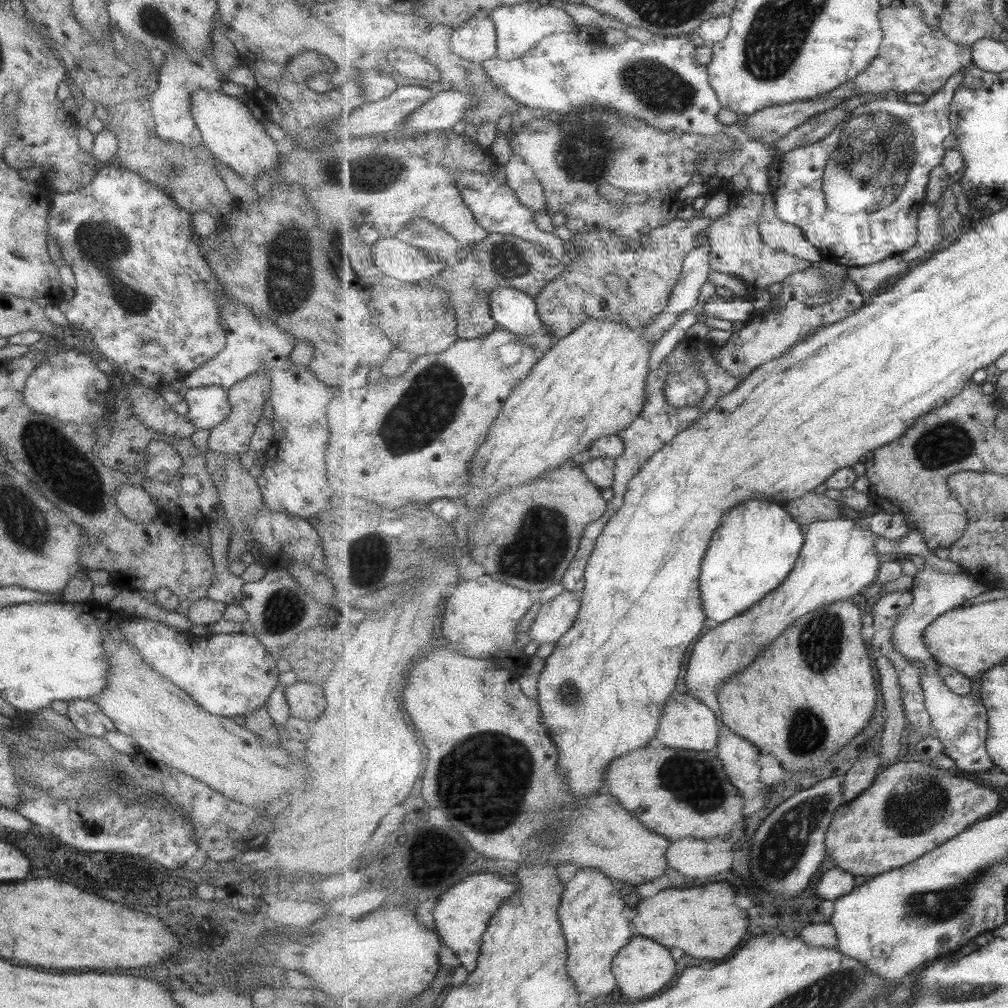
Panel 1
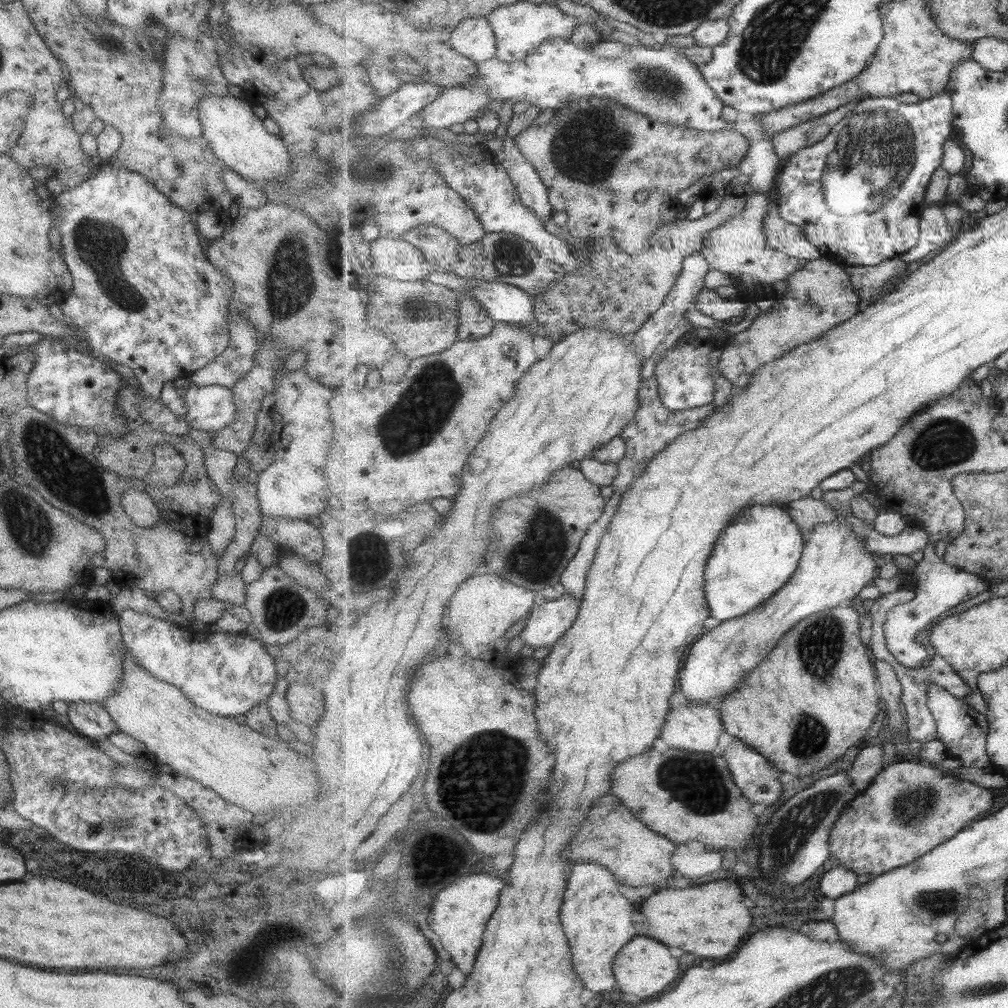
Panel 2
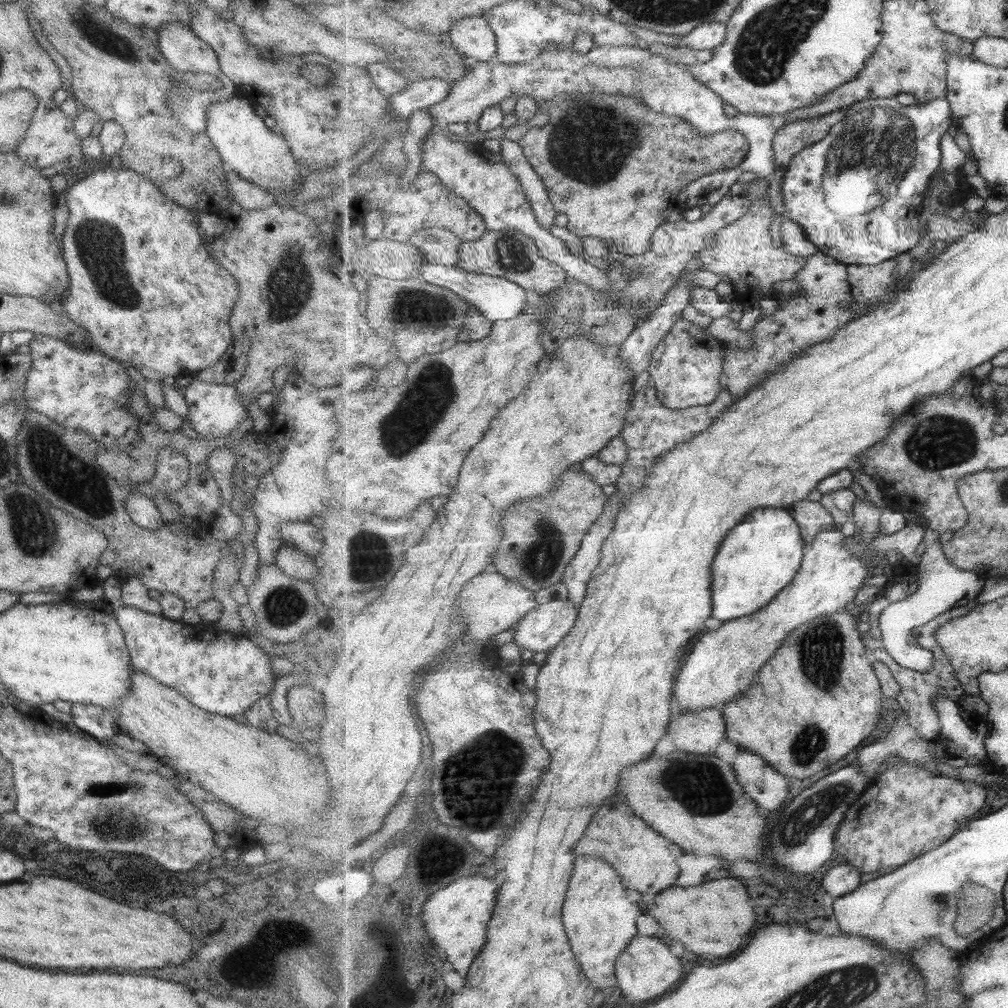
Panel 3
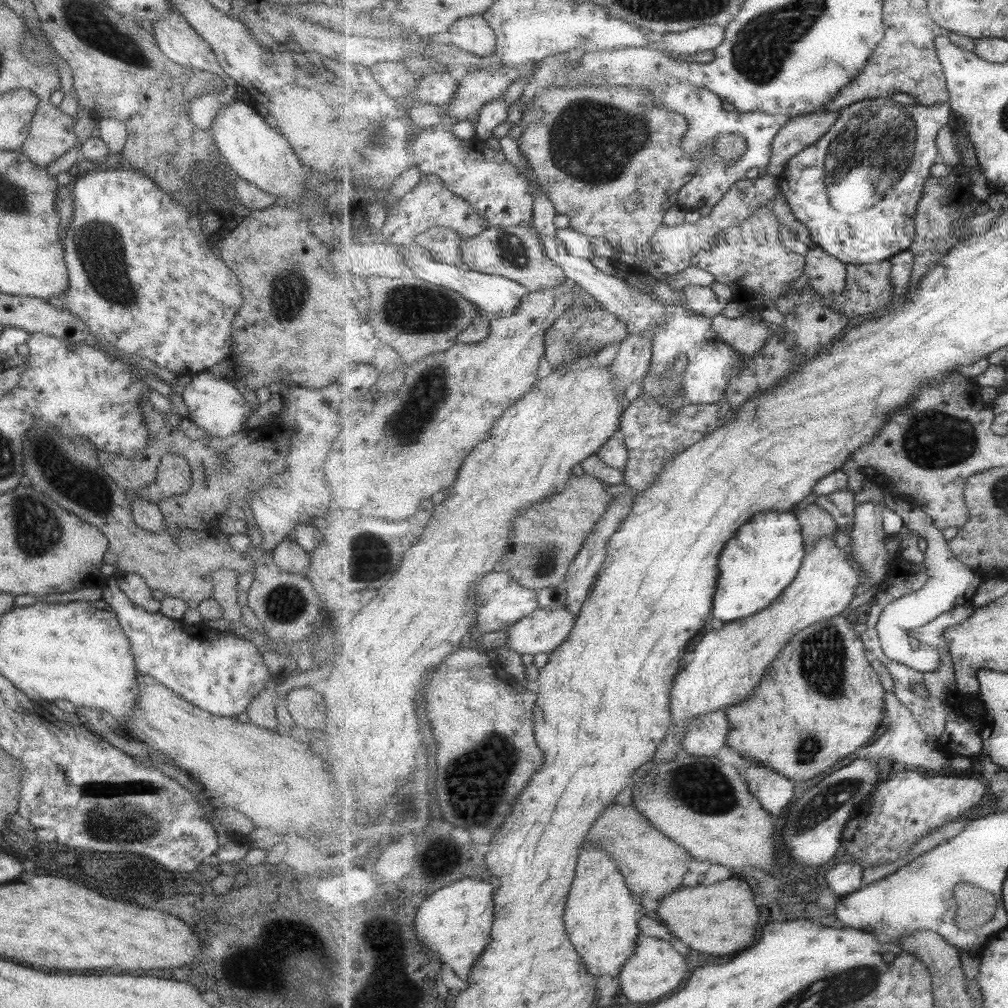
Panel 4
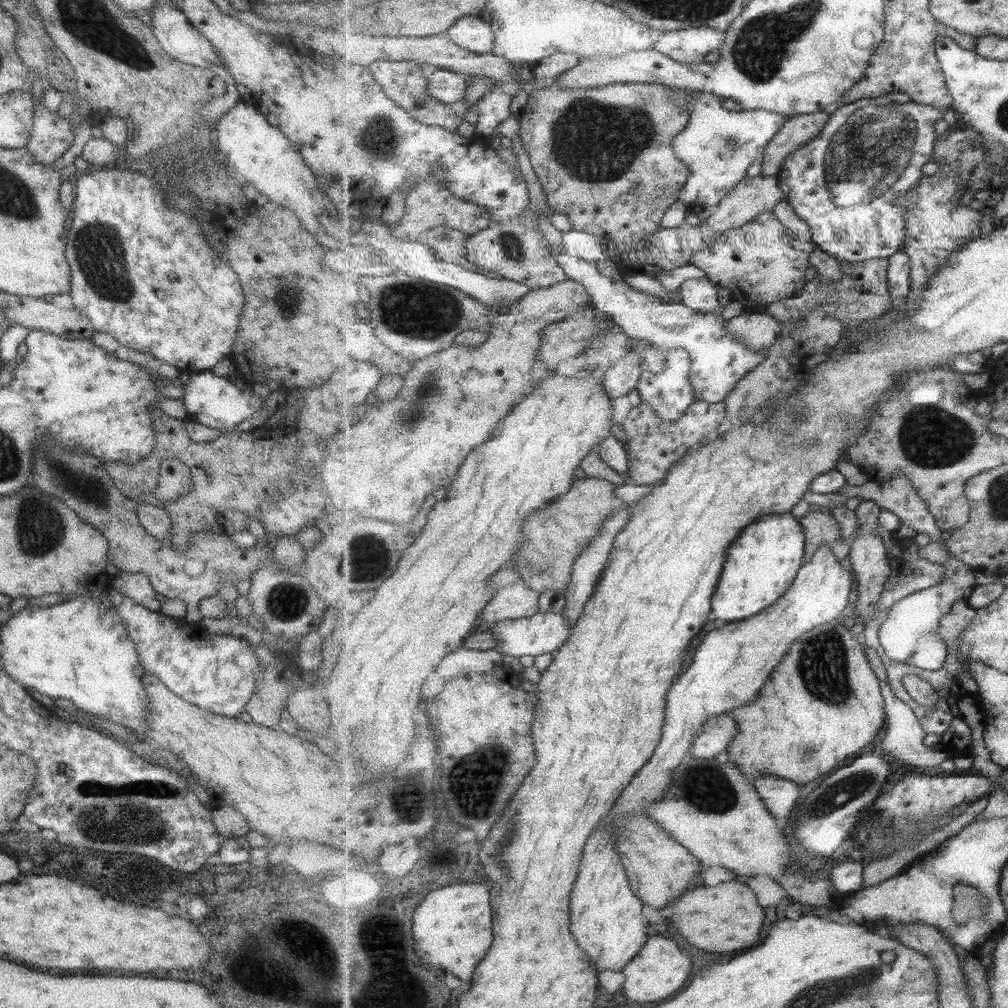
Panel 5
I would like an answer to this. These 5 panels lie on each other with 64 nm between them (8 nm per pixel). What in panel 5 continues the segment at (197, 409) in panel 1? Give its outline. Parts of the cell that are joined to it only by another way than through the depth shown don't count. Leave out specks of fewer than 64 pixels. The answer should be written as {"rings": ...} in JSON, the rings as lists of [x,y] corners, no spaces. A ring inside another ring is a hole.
{"rings":[[[211,370],[190,373],[189,380],[183,387],[184,395],[181,402],[183,402],[185,411],[188,412],[186,420],[216,428],[221,433],[232,432],[231,430],[239,427],[240,422],[251,418],[255,412],[261,411],[264,405],[264,400],[252,390],[240,389],[227,376],[213,375]]]}

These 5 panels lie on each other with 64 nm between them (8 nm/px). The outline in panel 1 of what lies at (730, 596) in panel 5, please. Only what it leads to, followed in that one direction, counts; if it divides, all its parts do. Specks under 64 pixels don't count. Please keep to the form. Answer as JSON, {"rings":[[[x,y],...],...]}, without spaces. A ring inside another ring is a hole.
{"rings":[[[748,500],[745,504],[737,506],[729,516],[725,516],[725,524],[716,532],[717,536],[713,538],[713,544],[707,548],[707,555],[702,562],[700,589],[705,596],[706,615],[721,624],[749,611],[789,578],[803,552],[806,529],[798,523],[797,518],[784,504]]]}

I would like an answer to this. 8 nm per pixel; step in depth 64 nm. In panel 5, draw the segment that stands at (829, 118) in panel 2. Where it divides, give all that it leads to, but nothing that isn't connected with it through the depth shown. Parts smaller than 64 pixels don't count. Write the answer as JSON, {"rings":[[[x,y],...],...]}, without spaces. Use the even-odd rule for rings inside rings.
{"rings":[[[830,111],[790,117],[779,134],[765,147],[762,176],[777,176],[782,171],[784,160],[794,150],[814,139],[823,130],[829,117]]]}

